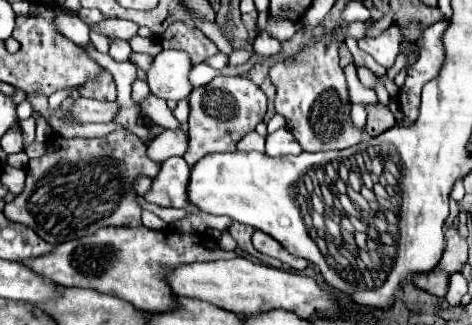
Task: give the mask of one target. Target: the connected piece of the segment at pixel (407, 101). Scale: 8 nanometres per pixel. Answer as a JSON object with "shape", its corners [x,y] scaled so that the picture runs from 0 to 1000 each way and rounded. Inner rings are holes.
{"shape":[[[928,65],[898,89],[894,114],[881,126],[886,182],[877,200],[860,212],[860,255],[856,280],[847,274],[843,311],[869,372],[881,372],[886,329],[890,329],[890,280],[903,249],[924,237],[932,218],[932,188],[941,182],[941,145],[932,138],[932,102],[949,83],[949,65]],[[856,292],[856,298],[852,298]],[[856,305],[856,311],[852,311]]]}

